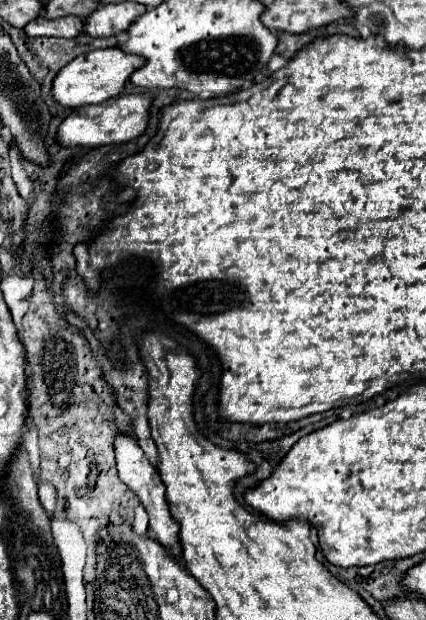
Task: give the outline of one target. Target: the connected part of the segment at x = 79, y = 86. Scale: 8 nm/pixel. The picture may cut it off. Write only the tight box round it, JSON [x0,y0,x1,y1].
[51,48,145,108]

